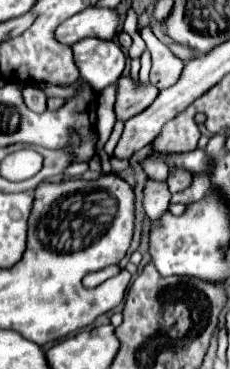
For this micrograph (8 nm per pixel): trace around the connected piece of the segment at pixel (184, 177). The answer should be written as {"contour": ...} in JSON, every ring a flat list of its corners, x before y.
{"contour":[[170,166,170,170,172,170,172,178,168,178,168,188,172,194,190,188,190,184,192,184,190,174,184,174,184,170,174,170,174,166]]}

